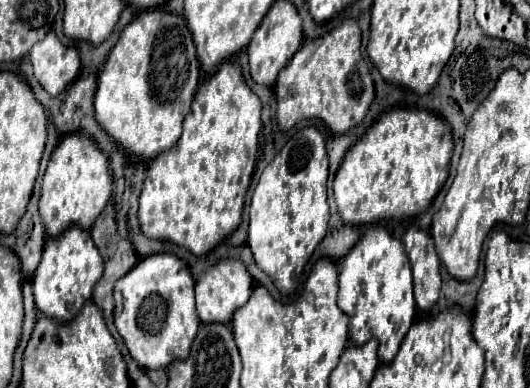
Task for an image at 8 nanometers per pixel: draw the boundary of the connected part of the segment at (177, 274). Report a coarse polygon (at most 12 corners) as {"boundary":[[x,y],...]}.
{"boundary":[[145,256],[115,284],[141,368],[187,358],[199,328],[187,262]]}

